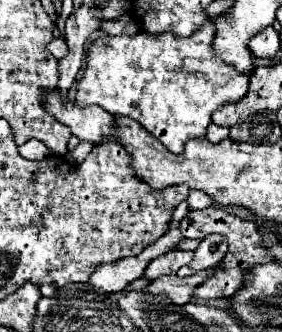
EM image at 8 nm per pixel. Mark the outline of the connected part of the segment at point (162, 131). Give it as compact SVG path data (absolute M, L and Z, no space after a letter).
M208 20L188 38L178 38L170 32L96 38L88 48L76 104L96 104L110 114L128 116L142 124L170 152L180 154L190 138L204 138L214 110L226 102L242 100L248 92L250 72L242 74L214 56L214 36L216 26Z

